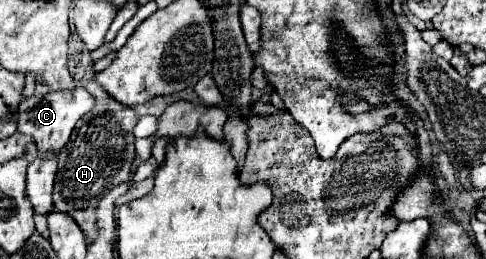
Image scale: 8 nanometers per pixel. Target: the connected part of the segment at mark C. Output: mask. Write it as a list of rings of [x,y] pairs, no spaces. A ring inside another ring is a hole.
[[[82,86],[74,88],[68,94],[52,92],[52,94],[46,94],[46,96],[30,96],[20,104],[20,112],[16,116],[18,132],[28,134],[28,136],[34,138],[34,142],[38,146],[38,158],[48,158],[52,154],[58,154],[64,148],[64,144],[68,142],[68,138],[74,130],[74,124],[92,106],[94,106],[94,96]]]

